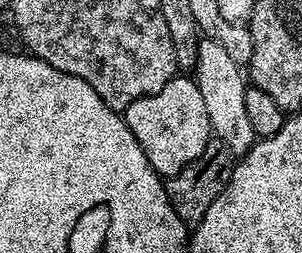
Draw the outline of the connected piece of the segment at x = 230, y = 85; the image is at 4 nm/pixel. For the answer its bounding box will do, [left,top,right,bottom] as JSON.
[195,39,255,155]

